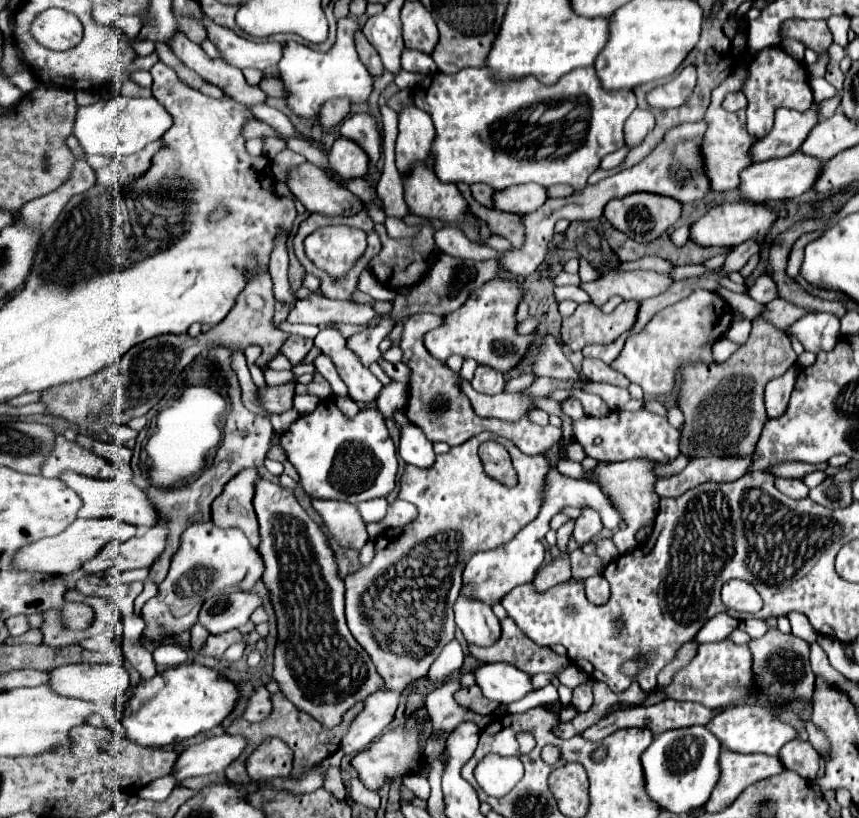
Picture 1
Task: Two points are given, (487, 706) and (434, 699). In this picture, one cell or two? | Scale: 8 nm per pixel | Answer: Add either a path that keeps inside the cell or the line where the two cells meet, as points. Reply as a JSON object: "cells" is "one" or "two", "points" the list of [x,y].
{"cells":"two","points":[[460,688],[454,695],[457,704],[473,710],[473,712],[484,717],[493,715]]}

